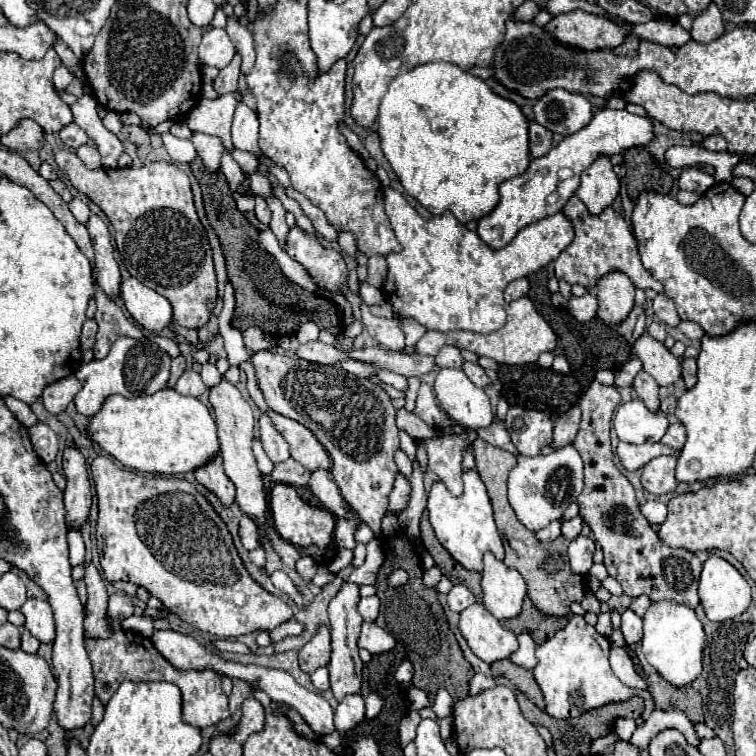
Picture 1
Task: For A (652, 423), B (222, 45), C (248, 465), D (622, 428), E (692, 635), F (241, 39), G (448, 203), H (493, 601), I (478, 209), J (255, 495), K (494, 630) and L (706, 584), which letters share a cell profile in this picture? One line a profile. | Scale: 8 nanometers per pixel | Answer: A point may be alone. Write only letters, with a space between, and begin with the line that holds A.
A D
B
C J
E
F
G I
H
K
L

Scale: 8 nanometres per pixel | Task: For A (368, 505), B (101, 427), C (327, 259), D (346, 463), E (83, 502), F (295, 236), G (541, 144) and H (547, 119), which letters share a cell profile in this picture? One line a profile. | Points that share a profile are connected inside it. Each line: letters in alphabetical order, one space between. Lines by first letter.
A D
B
C F
E
G
H

